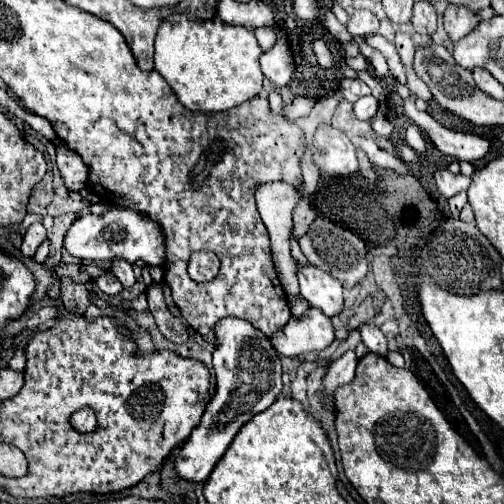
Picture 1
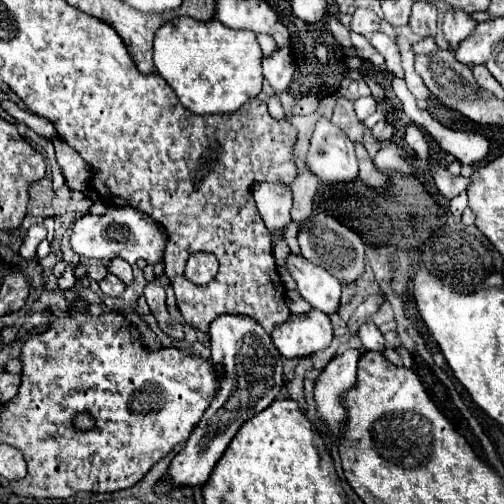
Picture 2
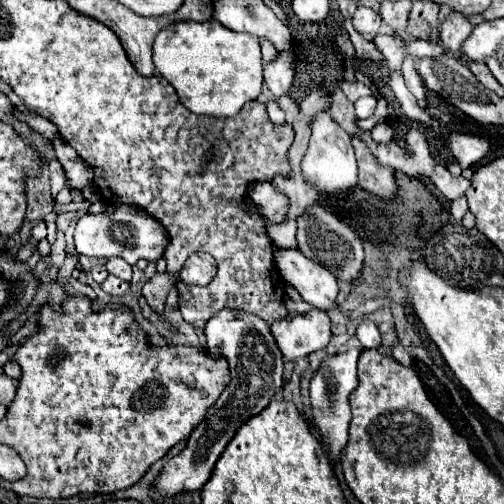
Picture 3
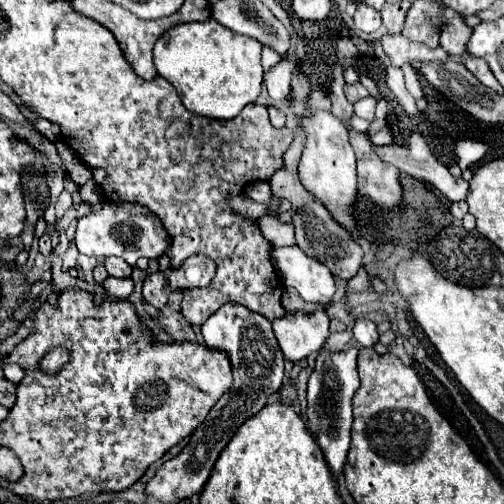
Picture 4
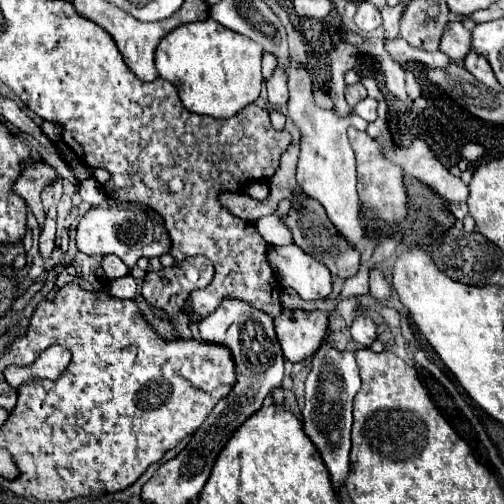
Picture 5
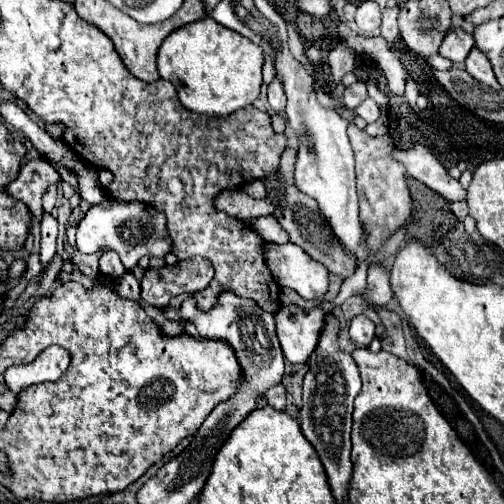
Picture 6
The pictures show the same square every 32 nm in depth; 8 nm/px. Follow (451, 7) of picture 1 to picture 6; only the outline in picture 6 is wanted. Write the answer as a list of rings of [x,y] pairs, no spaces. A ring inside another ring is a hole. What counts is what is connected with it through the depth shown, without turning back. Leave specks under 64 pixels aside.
[[[452,24],[450,30],[446,32],[442,44],[440,44],[440,54],[444,58],[448,58],[452,64],[462,66],[464,60],[466,60],[466,56],[468,56],[468,52],[472,50],[472,44],[474,44],[472,34],[464,32],[462,26]]]

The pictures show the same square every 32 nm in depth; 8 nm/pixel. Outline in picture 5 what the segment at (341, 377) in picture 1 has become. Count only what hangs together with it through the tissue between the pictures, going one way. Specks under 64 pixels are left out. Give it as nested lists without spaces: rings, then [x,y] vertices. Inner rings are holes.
[[[328,342],[312,358],[312,372],[306,380],[306,406],[304,406],[304,428],[310,440],[314,440],[320,450],[324,464],[332,476],[332,484],[338,490],[348,474],[348,454],[350,454],[350,426],[352,426],[352,400],[360,390],[358,366],[354,352],[338,352]]]

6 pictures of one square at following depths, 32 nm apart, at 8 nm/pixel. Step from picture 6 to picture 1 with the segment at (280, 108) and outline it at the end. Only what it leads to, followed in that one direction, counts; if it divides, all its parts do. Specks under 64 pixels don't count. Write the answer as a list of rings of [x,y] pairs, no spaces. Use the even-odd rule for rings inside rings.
[[[276,40],[276,44],[262,52],[260,56],[260,66],[262,66],[262,72],[264,76],[280,90],[284,88],[290,78],[292,78],[292,72],[294,72],[294,58],[292,58],[292,52],[288,48],[288,42],[284,40]]]

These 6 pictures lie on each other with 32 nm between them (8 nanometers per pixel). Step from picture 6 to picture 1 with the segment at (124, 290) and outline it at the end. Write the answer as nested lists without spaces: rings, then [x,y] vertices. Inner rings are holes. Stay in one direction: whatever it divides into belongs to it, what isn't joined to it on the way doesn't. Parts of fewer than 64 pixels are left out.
[[[106,272],[106,274],[98,276],[98,278],[92,278],[92,282],[98,286],[99,290],[110,294],[110,296],[116,296],[116,294],[122,292],[122,284],[120,284],[120,280],[112,272]]]

